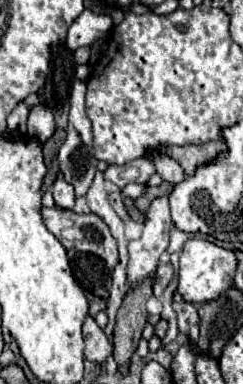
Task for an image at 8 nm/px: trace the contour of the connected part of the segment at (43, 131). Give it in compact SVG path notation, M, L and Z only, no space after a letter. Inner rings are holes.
M39 102L29 108L29 122L27 122L27 132L31 138L45 142L53 136L55 132L55 120L53 120L53 108Z

